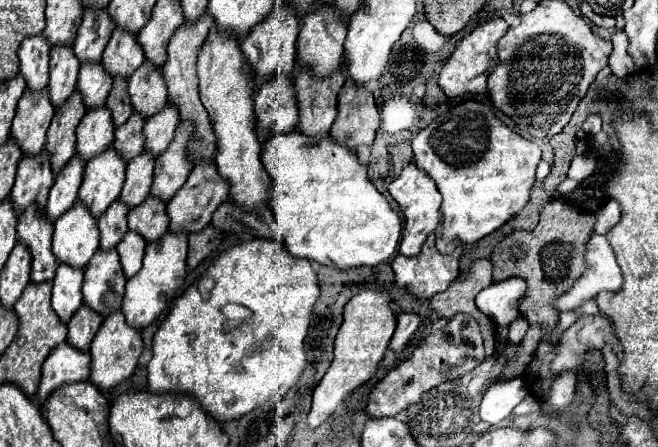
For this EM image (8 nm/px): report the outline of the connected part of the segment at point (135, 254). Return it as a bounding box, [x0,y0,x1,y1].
[115,230,145,278]

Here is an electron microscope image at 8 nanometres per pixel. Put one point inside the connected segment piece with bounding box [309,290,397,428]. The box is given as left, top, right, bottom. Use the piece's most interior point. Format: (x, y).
(368, 321)

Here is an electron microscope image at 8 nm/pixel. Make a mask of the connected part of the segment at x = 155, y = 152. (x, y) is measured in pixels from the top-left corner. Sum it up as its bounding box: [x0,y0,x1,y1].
[145,106,179,158]

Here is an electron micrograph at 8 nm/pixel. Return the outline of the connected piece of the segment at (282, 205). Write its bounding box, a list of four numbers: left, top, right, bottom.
[261,130,401,270]

